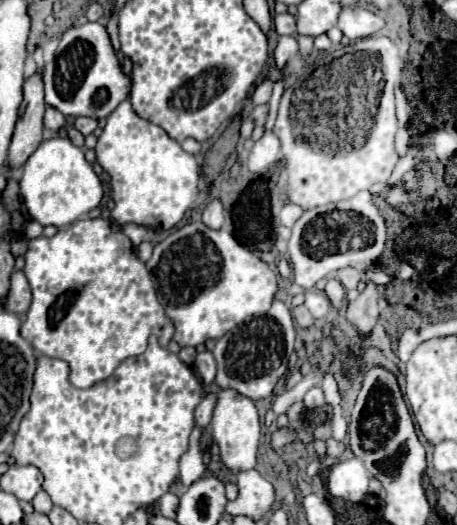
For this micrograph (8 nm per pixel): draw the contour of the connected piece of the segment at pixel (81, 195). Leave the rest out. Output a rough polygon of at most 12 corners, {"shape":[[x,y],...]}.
{"shape":[[44,140],[20,196],[42,226],[66,228],[104,188],[82,148]]}

